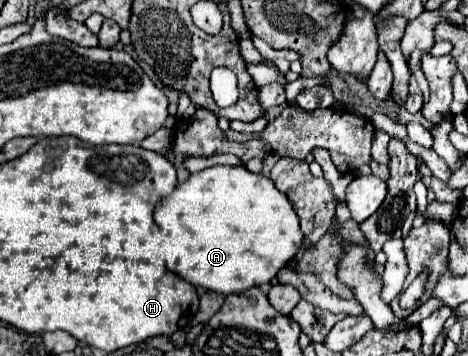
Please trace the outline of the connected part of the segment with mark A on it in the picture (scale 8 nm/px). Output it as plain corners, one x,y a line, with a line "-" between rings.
213,166
191,174
187,182
179,184
173,194
157,204
155,220
163,234
167,268
191,282
195,288
219,294
239,294
253,286
269,284
279,270
291,264
297,248
305,240
287,194
277,190
271,178
253,174
245,166

